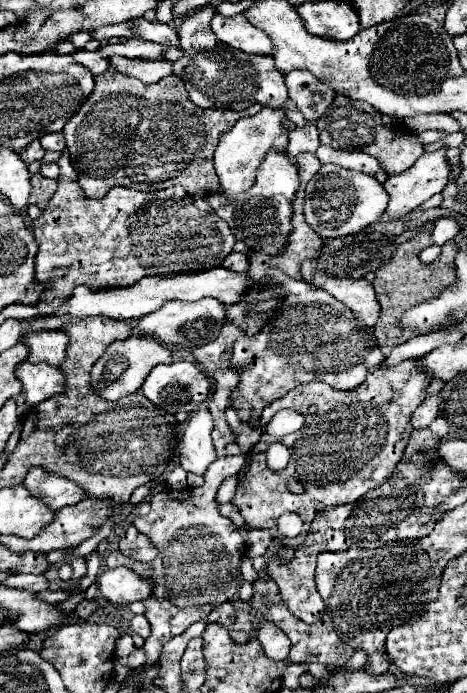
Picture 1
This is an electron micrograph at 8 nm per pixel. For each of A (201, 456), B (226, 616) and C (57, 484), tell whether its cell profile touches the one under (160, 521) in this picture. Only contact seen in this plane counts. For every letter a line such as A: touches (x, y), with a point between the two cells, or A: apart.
A: touches (208, 465)
B: touches (217, 605)
C: apart

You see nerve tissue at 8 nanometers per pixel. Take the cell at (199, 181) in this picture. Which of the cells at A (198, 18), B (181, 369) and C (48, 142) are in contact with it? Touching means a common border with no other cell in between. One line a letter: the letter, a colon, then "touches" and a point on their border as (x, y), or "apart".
A: touches (211, 108)
B: apart
C: touches (64, 139)

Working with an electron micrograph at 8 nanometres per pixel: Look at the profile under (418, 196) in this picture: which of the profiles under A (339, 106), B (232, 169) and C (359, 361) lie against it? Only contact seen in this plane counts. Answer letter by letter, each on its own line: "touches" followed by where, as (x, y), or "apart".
A: touches (408, 168)
B: apart
C: apart

